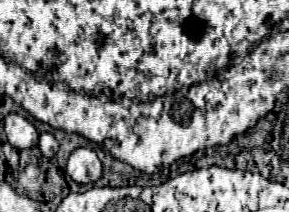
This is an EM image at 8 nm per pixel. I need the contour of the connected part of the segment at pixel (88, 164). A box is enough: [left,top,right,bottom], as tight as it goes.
[66,148,102,184]

